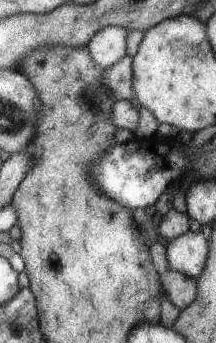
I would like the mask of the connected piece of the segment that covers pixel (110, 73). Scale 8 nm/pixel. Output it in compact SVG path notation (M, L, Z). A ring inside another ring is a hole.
M123 57L118 63L104 70L104 77L100 79L110 95L116 100L134 99L134 83L132 57Z

